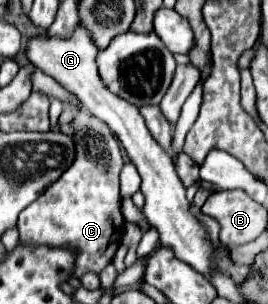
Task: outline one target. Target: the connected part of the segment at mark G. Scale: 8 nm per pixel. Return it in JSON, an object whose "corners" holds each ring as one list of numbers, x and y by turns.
{"corners":[[78,24,74,28,74,34,70,38,54,38,48,34,38,34,38,36,28,38,28,44,26,44,26,58,30,60,30,64,40,68,44,74,52,76,66,90,74,92,78,96,78,100,82,102,82,106,86,106,86,110,94,118,108,124,110,130,116,134,116,138,120,140,120,146,126,150,130,162,136,166,136,170,142,178,140,190,146,198,144,216,158,230,160,244,170,248,178,260,190,264,202,276,210,278,212,272,222,272,222,274,230,276,236,286,240,286,250,276,250,266,234,264,230,260,230,248,214,246,210,242,204,224,196,218,196,214,190,214,190,202,186,200,186,190,174,170,174,164,172,164,168,152,164,152,156,144,156,140,150,136,138,108,134,104,122,100,120,96,114,96,102,84,102,80,96,72,96,64,94,64,96,54,98,54,98,48,96,48,94,40,90,38,90,34,86,32,86,28,82,28,82,24]]}

